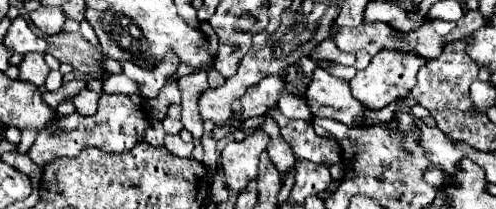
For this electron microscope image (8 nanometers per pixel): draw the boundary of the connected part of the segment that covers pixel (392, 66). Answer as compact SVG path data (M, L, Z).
M383 49L379 51L367 69L357 71L357 75L349 81L351 93L357 101L361 101L365 107L369 109L383 109L389 103L405 97L407 93L411 93L411 89L417 85L417 71L421 65L425 65L427 59L419 57L413 51L391 51L391 49Z

